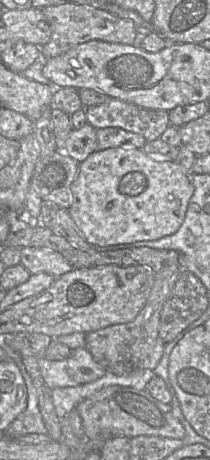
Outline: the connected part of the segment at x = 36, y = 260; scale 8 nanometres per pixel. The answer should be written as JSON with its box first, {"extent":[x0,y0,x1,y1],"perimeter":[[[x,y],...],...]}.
{"extent":[20,247,74,278],"perimeter":[[[46,247],[20,248],[20,264],[31,275],[47,273],[55,278],[62,276],[74,268],[61,254]]]}

